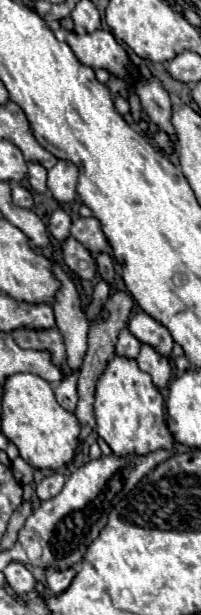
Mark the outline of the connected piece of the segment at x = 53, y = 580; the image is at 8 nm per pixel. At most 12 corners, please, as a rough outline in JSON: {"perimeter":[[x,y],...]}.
{"perimeter":[[76,568],[66,572],[46,570],[52,594],[60,594],[76,576]]}

